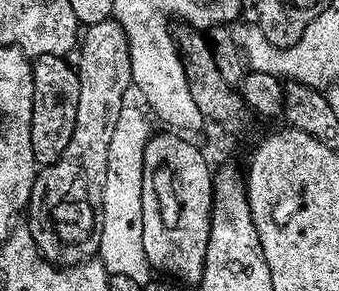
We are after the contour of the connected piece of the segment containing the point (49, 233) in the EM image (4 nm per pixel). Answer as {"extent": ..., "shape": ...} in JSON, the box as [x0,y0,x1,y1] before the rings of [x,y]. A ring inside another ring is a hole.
{"extent":[28,19,132,267],"shape":[[[111,19],[89,26],[81,34],[80,48],[77,53],[76,68],[80,79],[80,103],[76,107],[76,128],[72,131],[72,140],[68,142],[64,155],[60,155],[56,163],[43,165],[37,170],[28,206],[28,214],[30,213],[28,228],[38,252],[45,261],[59,267],[83,264],[98,252],[104,179],[108,175],[108,147],[112,144],[116,119],[120,119],[120,111],[127,104],[126,92],[131,92],[132,89],[128,39],[124,35],[122,24],[118,21]]]}

